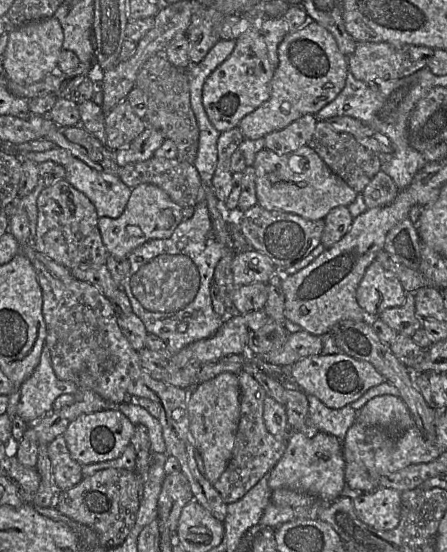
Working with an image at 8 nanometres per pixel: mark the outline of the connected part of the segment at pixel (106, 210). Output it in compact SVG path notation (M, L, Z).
M57 145L46 151L27 152L19 158L21 160L32 160L38 164L51 160L56 164L62 165L66 171L64 179L89 198L96 208L98 217L118 218L123 213L132 192L132 188L128 187L119 176L99 172L73 156L67 149Z

